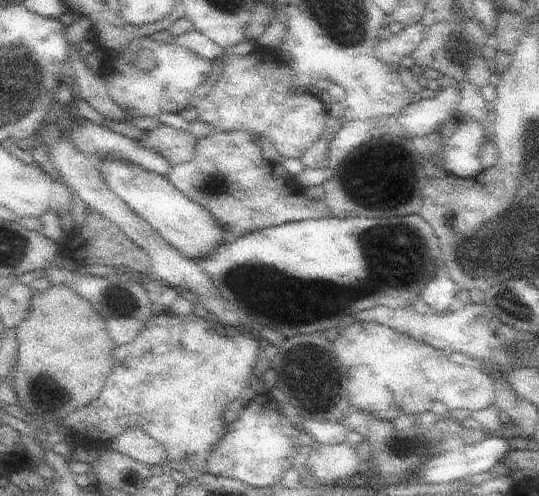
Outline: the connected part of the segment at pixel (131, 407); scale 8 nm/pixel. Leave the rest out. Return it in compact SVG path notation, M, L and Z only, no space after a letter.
M164 311L158 314L152 314L151 318L145 324L145 328L139 333L139 336L135 337L135 340L129 342L129 344L121 344L121 346L116 346L115 349L115 368L113 372L107 378L105 382L105 388L100 392L97 400L90 402L87 406L82 409L77 409L68 414L61 424L60 433L70 438L74 442L75 446L80 448L91 450L95 449L97 452L102 451L107 448L120 434L123 434L127 428L141 428L143 432L147 432L149 436L158 440L165 448L168 454L167 464L174 470L178 470L185 474L186 480L195 480L195 478L200 477L202 474L208 473L208 458L211 456L211 450L214 446L217 446L229 432L229 426L224 422L223 414L225 409L233 400L240 398L241 393L245 390L245 387L249 384L253 378L253 368L257 364L259 356L261 356L261 344L256 334L249 332L245 329L237 329L237 332L233 336L222 336L216 331L216 324L213 321L205 320L204 318L199 318L195 313L189 316L177 316L173 312L166 314Z

